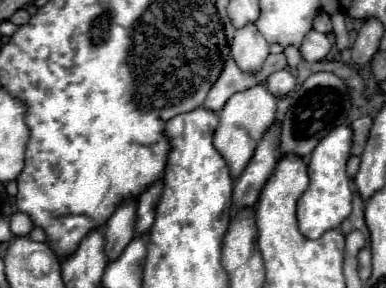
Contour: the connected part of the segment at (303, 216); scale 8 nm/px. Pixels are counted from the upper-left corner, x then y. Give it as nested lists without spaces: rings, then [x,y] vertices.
[[[342,124],[338,128],[332,128],[320,140],[318,148],[314,148],[314,152],[310,154],[308,160],[310,186],[298,200],[298,226],[306,238],[320,238],[326,230],[338,228],[340,222],[350,216],[352,190],[350,190],[350,178],[346,174],[350,148],[352,148],[352,128]]]

